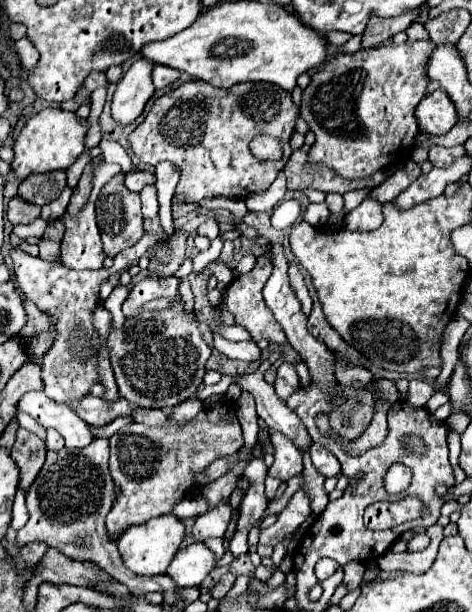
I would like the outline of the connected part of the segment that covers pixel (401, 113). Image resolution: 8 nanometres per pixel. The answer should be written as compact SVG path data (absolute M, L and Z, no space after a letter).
M433 40L405 44L389 42L377 48L359 50L355 54L337 54L325 62L319 72L313 74L311 84L303 90L301 116L317 136L315 144L307 152L307 162L303 168L313 170L317 164L323 164L347 180L357 180L367 178L377 170L405 164L411 156L415 138L419 136L419 126L413 118L413 110L427 94L427 58L431 58L433 48Z

